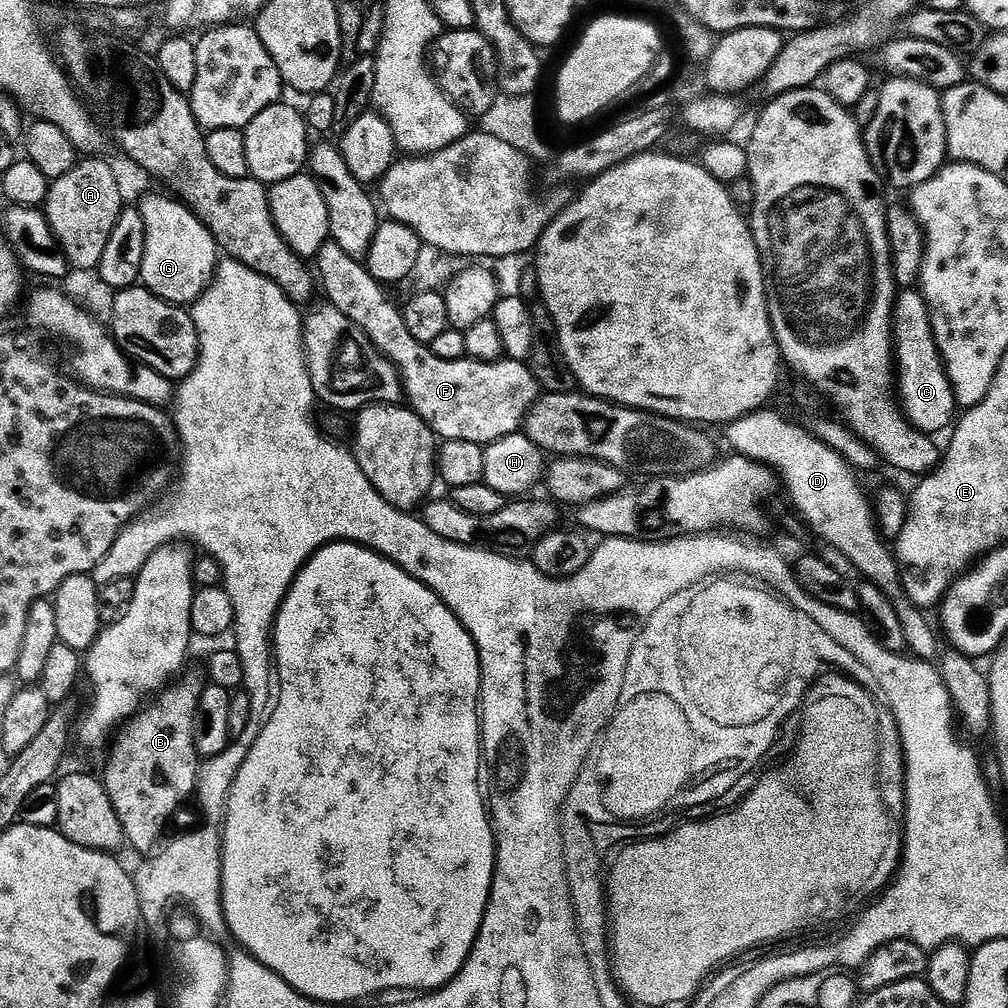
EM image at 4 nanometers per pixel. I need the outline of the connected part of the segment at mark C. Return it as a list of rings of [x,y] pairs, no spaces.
[[[904,290],[897,295],[892,335],[894,372],[898,377],[898,390],[900,386],[898,404],[904,415],[919,432],[937,434],[936,432],[942,431],[943,428],[951,429],[958,416],[958,405],[932,333],[928,303],[919,291]]]

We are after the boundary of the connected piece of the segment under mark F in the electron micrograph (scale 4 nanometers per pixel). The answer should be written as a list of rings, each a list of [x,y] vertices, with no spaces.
[[[331,242],[324,244],[322,250],[314,258],[314,264],[320,271],[318,284],[324,287],[327,303],[332,304],[354,323],[360,327],[369,342],[393,365],[403,385],[403,395],[413,412],[421,417],[432,428],[441,441],[461,440],[462,442],[474,442],[481,446],[495,443],[512,433],[521,431],[524,417],[532,409],[542,389],[537,384],[534,373],[527,363],[519,360],[501,358],[498,360],[474,360],[465,358],[462,360],[443,360],[433,354],[431,347],[418,338],[410,335],[406,330],[403,311],[396,308],[388,301],[385,289],[373,276],[368,273],[367,267],[357,257],[346,254],[342,246]]]

